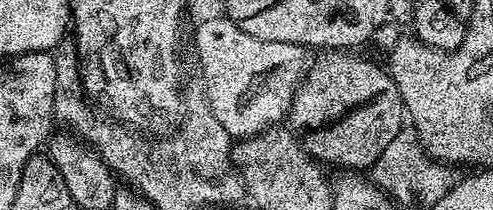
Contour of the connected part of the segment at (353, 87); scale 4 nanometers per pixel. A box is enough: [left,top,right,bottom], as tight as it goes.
[288,49,407,169]

